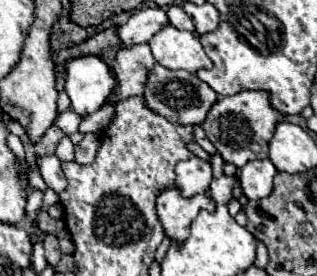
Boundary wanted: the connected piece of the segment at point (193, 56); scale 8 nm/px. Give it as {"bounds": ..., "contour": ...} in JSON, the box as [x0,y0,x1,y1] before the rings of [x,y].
{"bounds":[149,27,213,73],"contour":[[[165,27],[155,33],[149,41],[153,57],[159,65],[167,69],[183,69],[197,73],[199,69],[211,69],[213,63],[205,55],[199,37],[191,31],[179,31],[175,27]]]}

